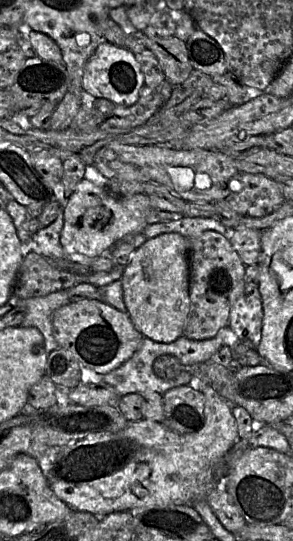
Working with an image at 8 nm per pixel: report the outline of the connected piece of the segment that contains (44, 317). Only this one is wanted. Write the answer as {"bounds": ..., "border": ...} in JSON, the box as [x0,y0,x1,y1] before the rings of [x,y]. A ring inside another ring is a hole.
{"bounds":[20,290,70,354],"border":[[[60,290],[45,296],[20,301],[25,308],[25,317],[20,326],[34,327],[40,331],[47,354],[57,349],[58,343],[52,331],[52,318],[58,308],[70,302],[67,291]]]}

